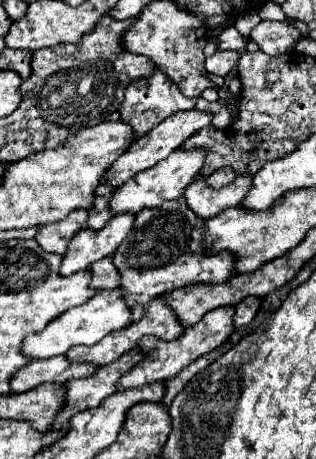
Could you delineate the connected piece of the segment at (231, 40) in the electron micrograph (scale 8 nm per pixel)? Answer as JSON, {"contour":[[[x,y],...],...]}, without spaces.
{"contour":[[[235,27],[223,29],[219,33],[219,37],[217,37],[219,49],[241,49],[241,47],[245,47],[247,41],[249,41],[249,37],[245,37],[239,31],[235,31]]]}

